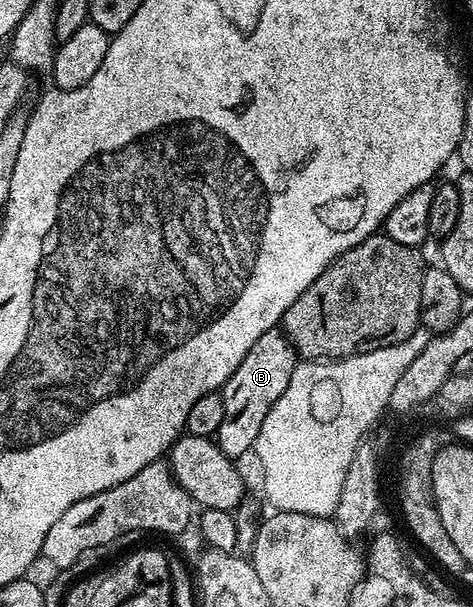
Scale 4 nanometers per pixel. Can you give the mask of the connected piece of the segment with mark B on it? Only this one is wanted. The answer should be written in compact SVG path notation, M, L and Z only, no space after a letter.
M279 328L266 331L266 335L262 335L254 347L250 347L246 359L238 363L238 371L230 375L222 390L222 408L226 411L222 415L222 427L218 427L214 440L225 455L239 459L253 452L258 431L262 431L262 422L266 420L270 407L278 403L282 391L290 387L290 375L294 375L297 364L296 348Z

